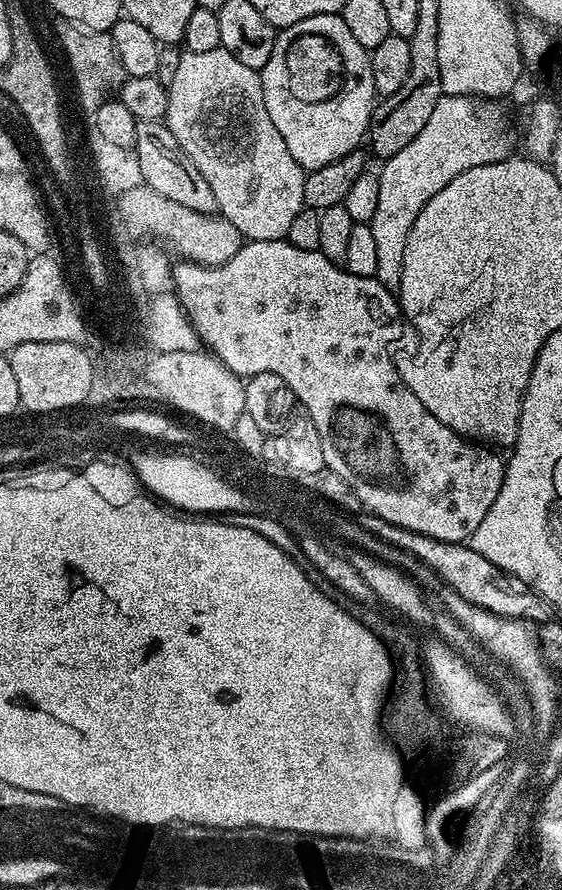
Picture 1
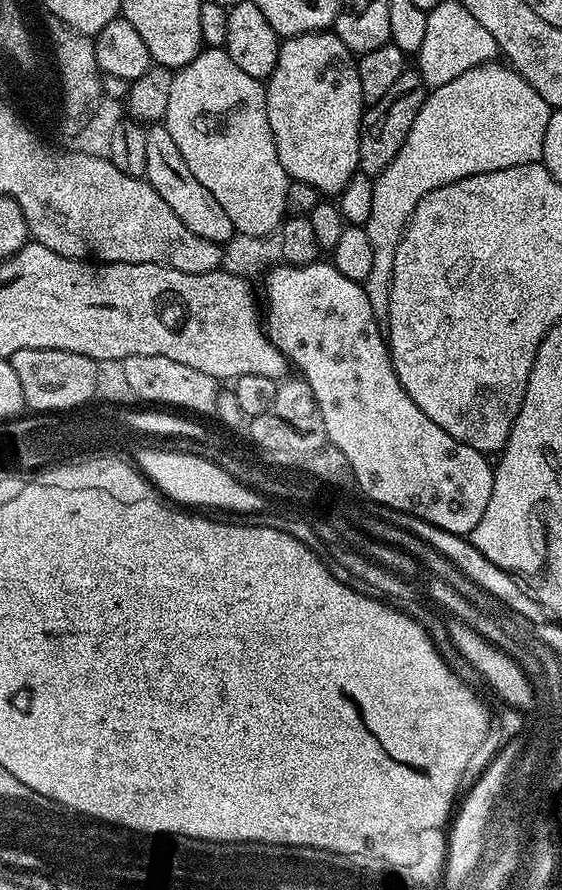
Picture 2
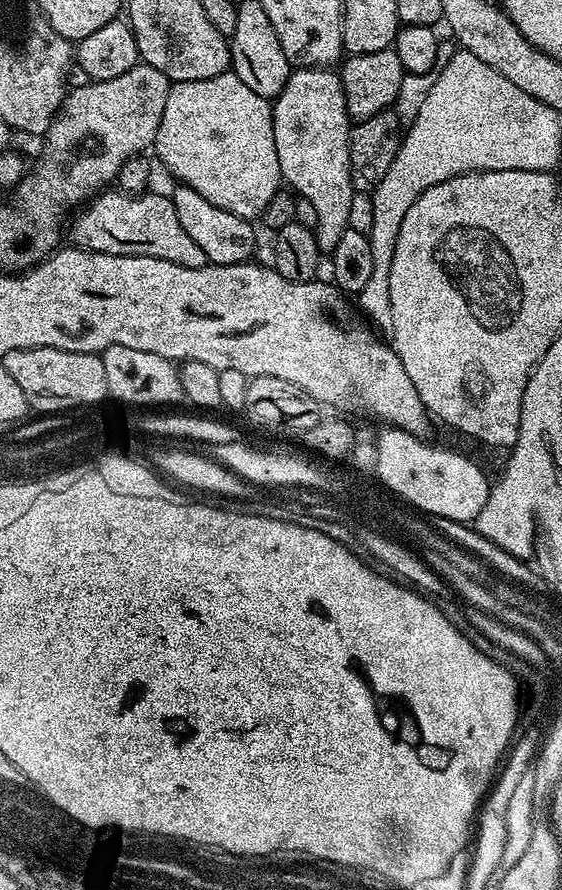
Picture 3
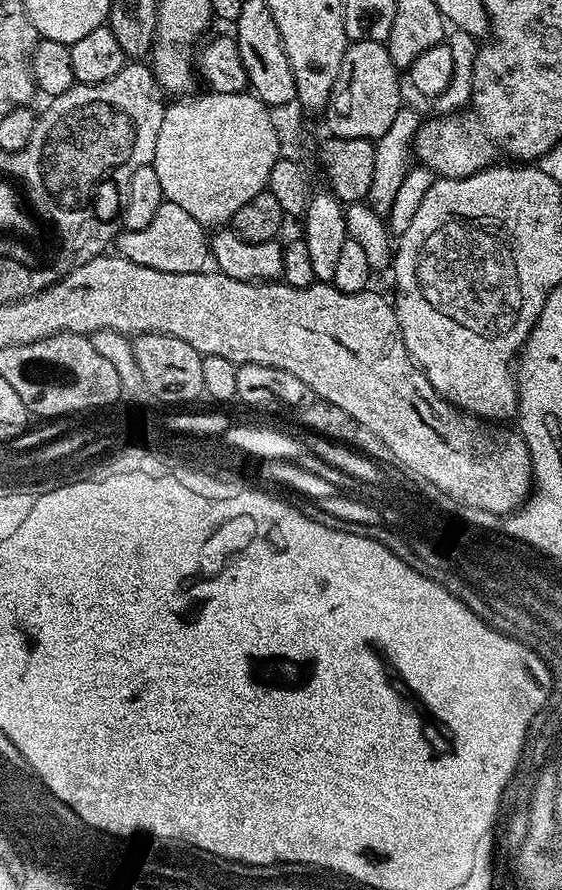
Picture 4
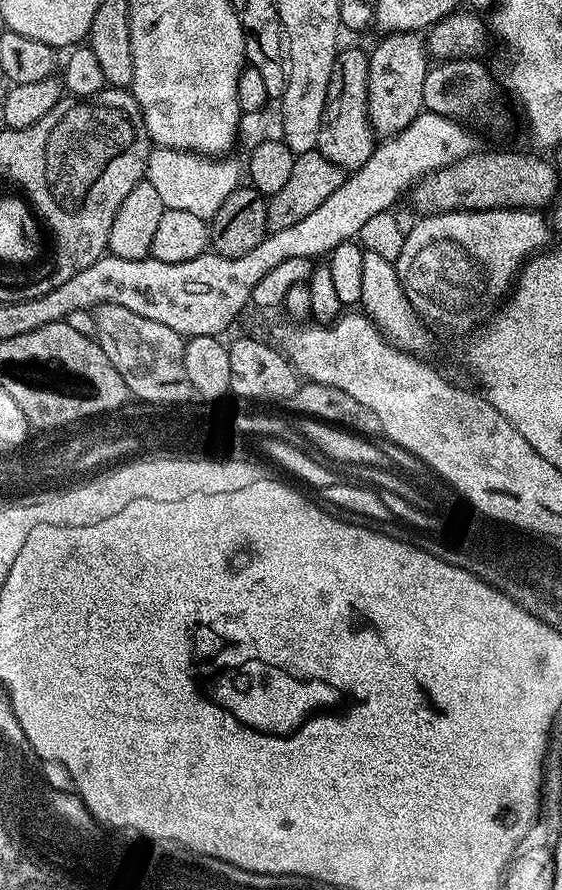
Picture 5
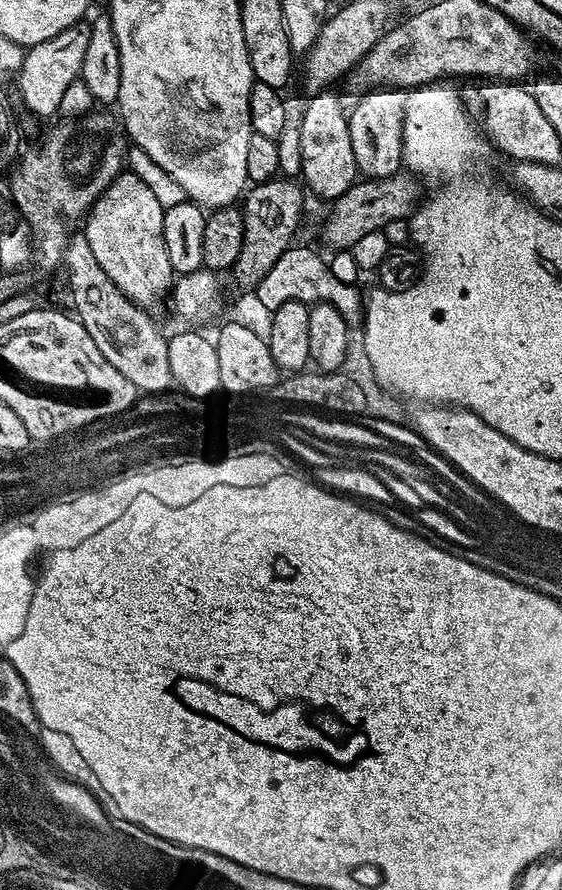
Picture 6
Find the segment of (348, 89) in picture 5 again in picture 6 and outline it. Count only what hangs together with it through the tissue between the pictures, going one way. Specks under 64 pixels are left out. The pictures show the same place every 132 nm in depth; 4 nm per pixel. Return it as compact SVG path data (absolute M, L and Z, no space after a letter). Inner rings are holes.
M325 90L309 95L300 119L302 142L300 176L311 195L313 192L314 195L321 196L328 202L335 202L342 194L346 194L346 190L350 190L350 186L358 180L354 149L350 147L350 126L346 104L344 108L343 102L334 93L335 91Z

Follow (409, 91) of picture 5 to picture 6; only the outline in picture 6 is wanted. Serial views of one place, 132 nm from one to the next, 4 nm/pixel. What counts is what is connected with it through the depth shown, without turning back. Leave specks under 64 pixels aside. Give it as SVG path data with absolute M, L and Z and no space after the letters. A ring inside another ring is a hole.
M377 87L365 91L358 100L348 112L350 147L354 149L357 173L370 180L397 175L404 163L405 93L392 87Z

